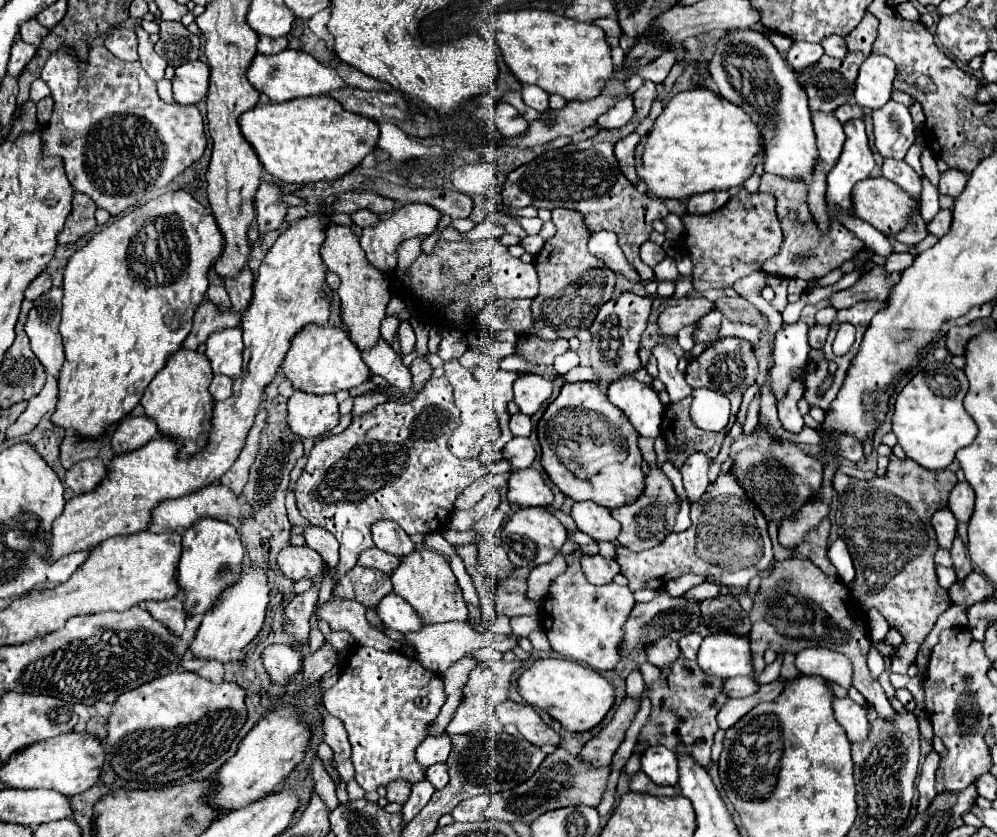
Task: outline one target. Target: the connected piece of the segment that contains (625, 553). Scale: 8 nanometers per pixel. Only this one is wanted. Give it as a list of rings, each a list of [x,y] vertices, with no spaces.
[[[732,472],[720,474],[718,480],[708,486],[708,492],[702,496],[702,500],[692,504],[690,518],[692,526],[686,532],[664,538],[658,548],[638,554],[630,552],[624,546],[616,548],[616,560],[620,562],[622,574],[628,578],[630,590],[660,590],[670,580],[682,574],[700,574],[706,578],[716,578],[716,584],[728,586],[734,594],[740,594],[748,590],[750,578],[754,578],[760,570],[766,570],[772,564],[774,554],[768,536],[768,524],[762,512],[740,488]]]

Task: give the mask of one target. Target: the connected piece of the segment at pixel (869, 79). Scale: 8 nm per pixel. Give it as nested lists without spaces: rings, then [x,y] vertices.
[[[870,54],[858,72],[856,80],[856,102],[862,108],[876,110],[882,108],[892,94],[892,80],[896,76],[894,62],[888,56]]]

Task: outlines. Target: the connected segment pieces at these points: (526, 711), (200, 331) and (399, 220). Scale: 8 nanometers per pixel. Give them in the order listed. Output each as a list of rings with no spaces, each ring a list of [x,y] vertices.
[[[508,700],[508,702],[498,704],[494,714],[502,724],[514,724],[518,728],[518,732],[534,746],[546,746],[546,744],[560,746],[560,742],[562,742],[562,736],[558,732],[554,732],[538,716],[538,712],[528,704],[516,704],[516,702]]]
[[[204,300],[204,304],[200,304],[200,308],[196,310],[194,328],[186,336],[182,348],[196,350],[198,344],[208,338],[208,334],[212,334],[212,332],[216,332],[220,328],[238,326],[240,324],[240,318],[242,318],[242,312],[234,312],[232,308],[230,310],[220,310],[210,300]]]
[[[406,204],[400,210],[396,210],[392,216],[378,220],[376,224],[362,228],[362,236],[360,236],[360,246],[364,248],[368,262],[378,268],[380,272],[392,272],[396,268],[398,262],[398,246],[414,236],[420,234],[432,234],[438,228],[438,220],[440,220],[440,212],[428,204]]]

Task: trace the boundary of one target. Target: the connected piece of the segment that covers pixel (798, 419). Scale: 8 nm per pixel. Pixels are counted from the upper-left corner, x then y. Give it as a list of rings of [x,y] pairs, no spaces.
[[[794,380],[792,388],[788,388],[788,396],[784,396],[784,400],[778,402],[778,416],[780,416],[782,428],[792,434],[798,434],[804,426],[804,418],[798,410],[798,400],[802,398],[802,394],[804,394],[802,382]]]

